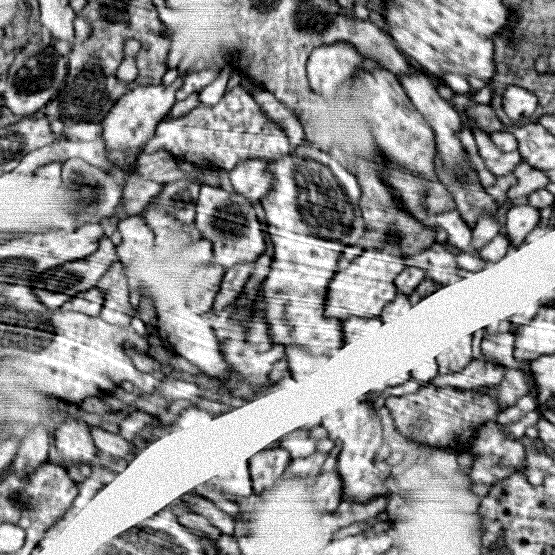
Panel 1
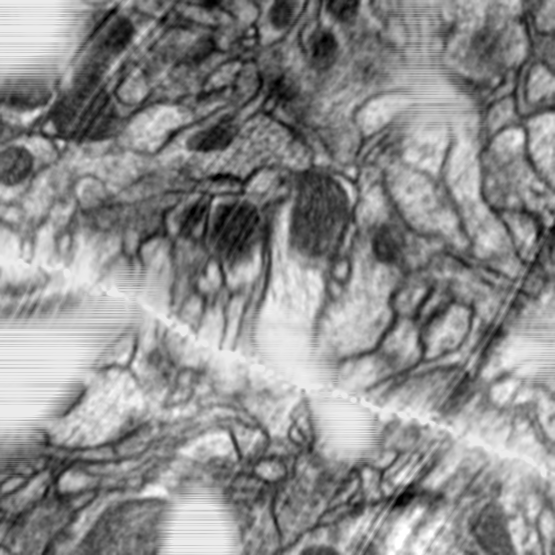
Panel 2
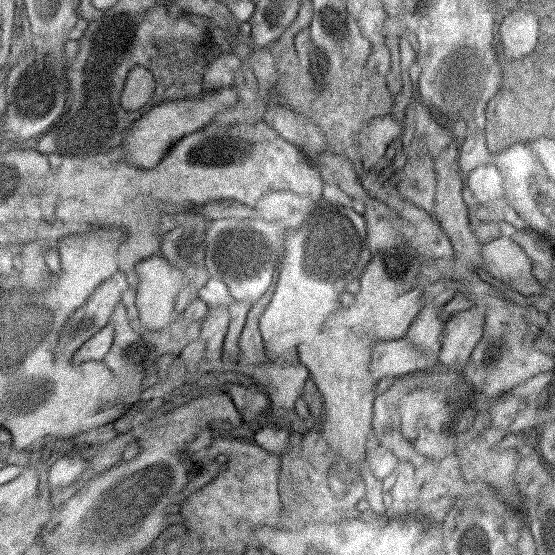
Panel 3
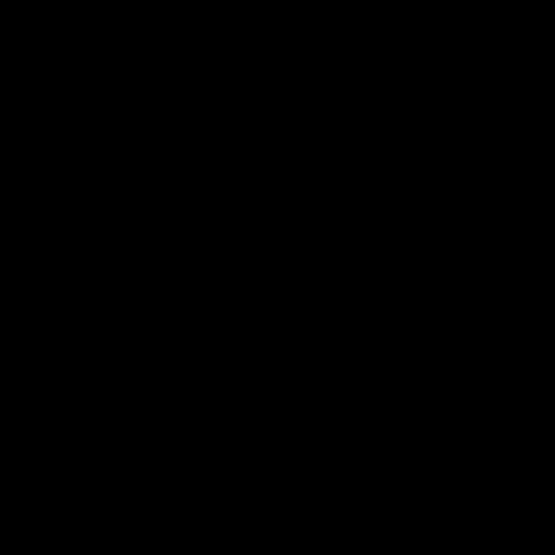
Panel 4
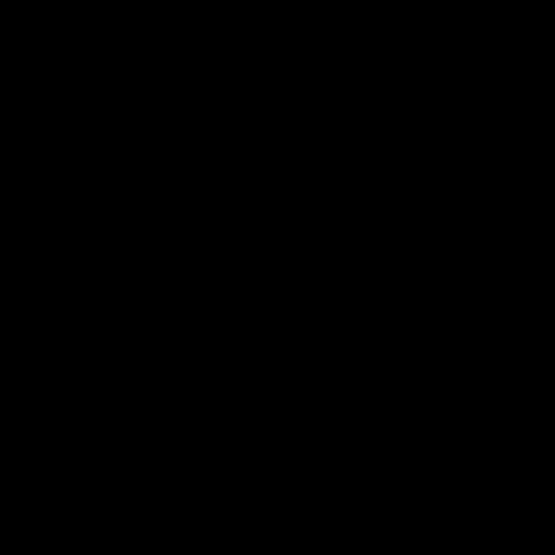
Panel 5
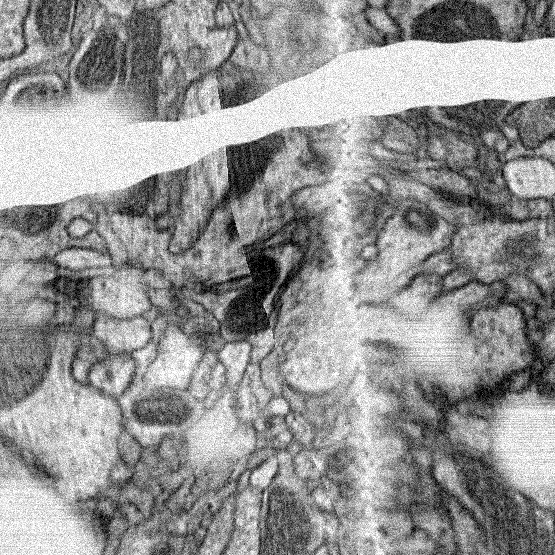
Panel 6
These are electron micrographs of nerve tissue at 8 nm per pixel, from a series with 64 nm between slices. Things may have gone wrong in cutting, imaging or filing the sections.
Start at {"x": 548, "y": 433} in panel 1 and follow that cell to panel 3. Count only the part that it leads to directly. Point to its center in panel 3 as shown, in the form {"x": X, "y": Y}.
{"x": 553, "y": 435}

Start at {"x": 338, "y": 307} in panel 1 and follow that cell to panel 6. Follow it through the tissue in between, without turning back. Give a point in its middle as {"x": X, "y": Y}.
{"x": 408, "y": 239}

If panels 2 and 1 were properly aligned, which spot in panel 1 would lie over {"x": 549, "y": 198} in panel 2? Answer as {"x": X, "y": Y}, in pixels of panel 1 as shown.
{"x": 551, "y": 193}

